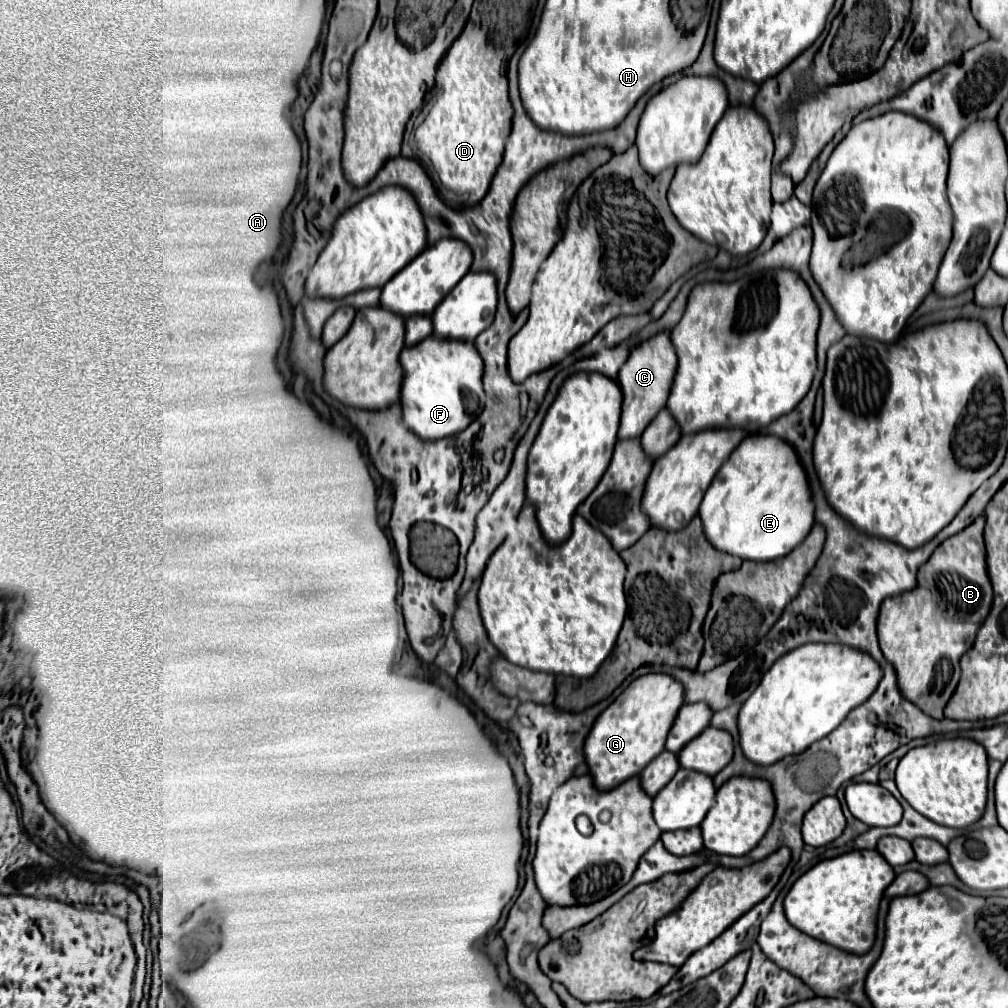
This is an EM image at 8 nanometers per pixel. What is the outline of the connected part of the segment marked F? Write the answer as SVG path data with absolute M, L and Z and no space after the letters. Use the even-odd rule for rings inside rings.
M428 336L420 344L404 348L400 354L400 364L404 368L404 422L422 440L438 440L462 432L480 416L486 402L486 392L482 388L484 362L476 352L474 342Z

